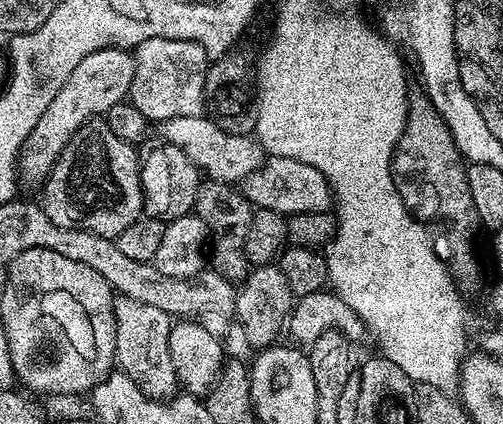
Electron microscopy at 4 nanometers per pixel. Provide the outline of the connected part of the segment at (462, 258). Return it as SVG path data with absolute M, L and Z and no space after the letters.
M417 92L409 94L406 129L398 140L398 148L394 150L394 186L403 207L413 217L423 223L431 223L430 221L439 217L446 224L446 230L442 233L442 245L440 244L441 252L451 253L448 265L455 282L462 287L474 285L478 281L478 265L474 262L473 255L466 253L470 237L465 233L465 229L466 225L477 226L478 216L472 203L472 191L468 191L464 158L458 152L444 119L438 114L430 98L425 92Z

